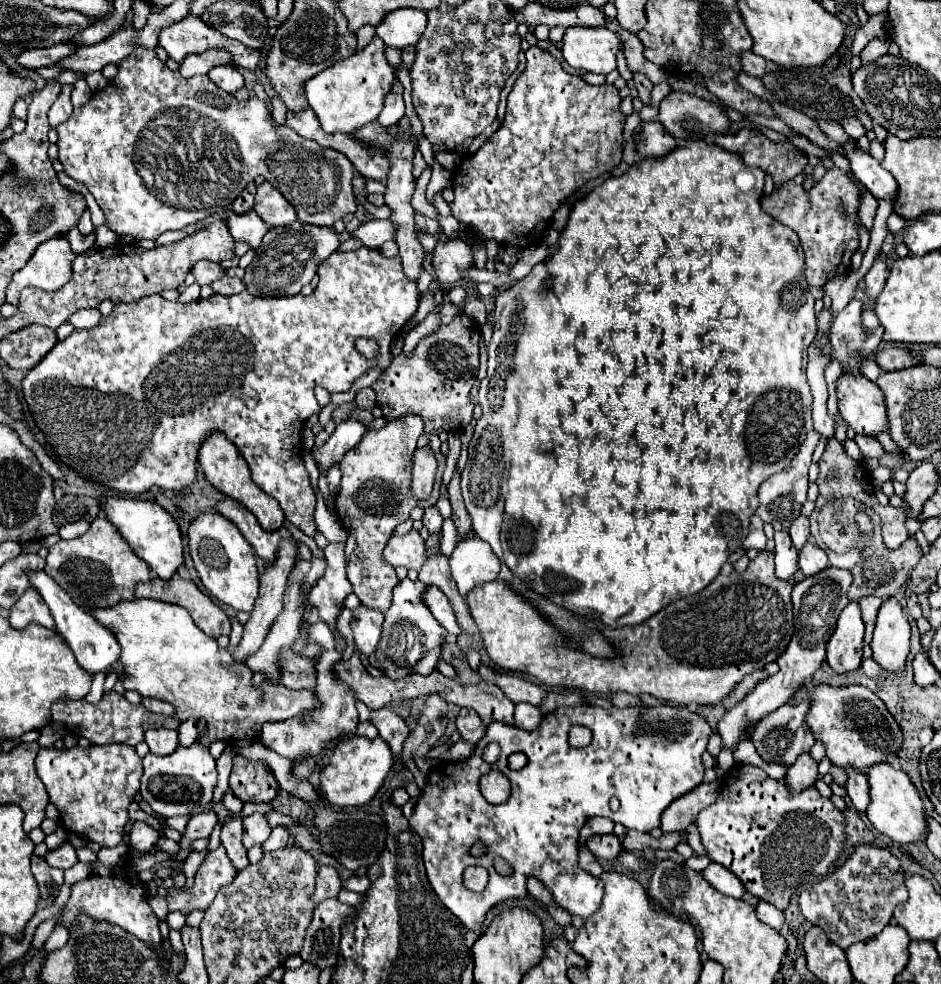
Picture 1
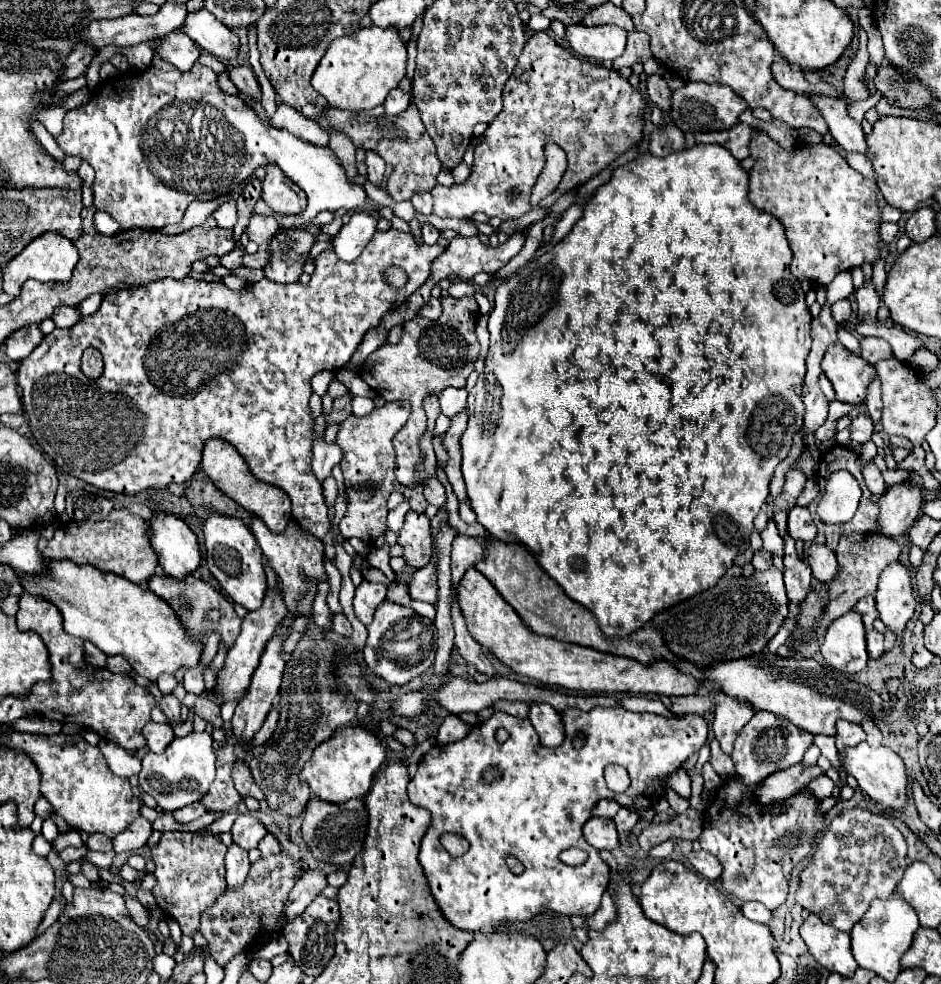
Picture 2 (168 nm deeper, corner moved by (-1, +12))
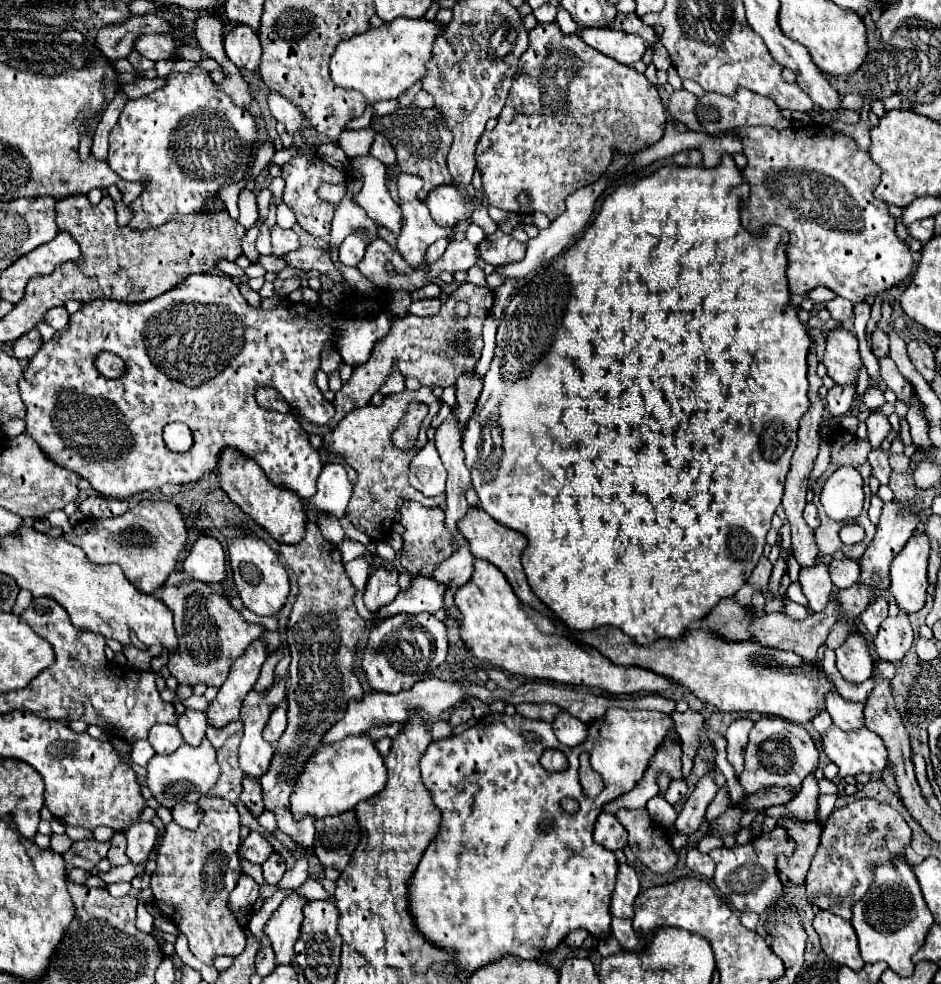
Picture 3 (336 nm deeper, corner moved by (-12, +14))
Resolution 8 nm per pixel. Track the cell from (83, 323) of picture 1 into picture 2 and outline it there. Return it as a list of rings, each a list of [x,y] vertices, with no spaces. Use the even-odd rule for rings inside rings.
[[[59,306],[51,318],[55,320],[57,328],[71,328],[81,320],[81,310],[77,306]]]

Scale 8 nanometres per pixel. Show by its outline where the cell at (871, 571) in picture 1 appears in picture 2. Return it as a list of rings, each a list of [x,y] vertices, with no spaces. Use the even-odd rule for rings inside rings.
[[[843,532],[835,554],[837,554],[839,568],[837,568],[835,580],[829,586],[829,604],[825,608],[825,614],[821,616],[821,630],[825,630],[831,620],[849,612],[857,604],[859,598],[875,594],[883,568],[887,568],[887,564],[899,562],[901,546],[895,544],[887,536],[875,536],[875,534],[863,534],[863,532]]]

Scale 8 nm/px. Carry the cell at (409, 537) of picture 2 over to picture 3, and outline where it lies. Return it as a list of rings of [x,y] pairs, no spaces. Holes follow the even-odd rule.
[[[402,502],[400,524],[404,526],[404,546],[400,552],[400,562],[412,576],[430,576],[440,562],[454,554],[454,548],[450,546],[450,530],[446,530],[444,512],[440,508],[426,508],[418,502]]]

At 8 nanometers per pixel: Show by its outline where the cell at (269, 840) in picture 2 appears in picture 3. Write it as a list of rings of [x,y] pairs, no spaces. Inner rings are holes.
[[[272,854],[264,864],[262,864],[262,872],[264,872],[264,882],[266,884],[278,884],[282,874],[286,872],[286,866],[282,866],[282,858],[280,854]]]

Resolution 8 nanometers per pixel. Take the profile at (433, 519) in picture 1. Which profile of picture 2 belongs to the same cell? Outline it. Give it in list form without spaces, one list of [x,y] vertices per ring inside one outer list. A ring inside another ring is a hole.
[[[437,478],[427,480],[427,486],[425,486],[423,494],[425,494],[427,502],[433,504],[433,506],[437,506],[437,508],[445,504],[445,486]]]

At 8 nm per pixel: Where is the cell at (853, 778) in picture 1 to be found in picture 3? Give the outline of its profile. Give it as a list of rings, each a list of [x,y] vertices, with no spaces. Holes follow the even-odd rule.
[[[838,692],[826,694],[826,710],[832,716],[832,722],[842,728],[842,730],[856,730],[864,726],[864,714],[862,714],[864,704],[850,702],[842,698]]]

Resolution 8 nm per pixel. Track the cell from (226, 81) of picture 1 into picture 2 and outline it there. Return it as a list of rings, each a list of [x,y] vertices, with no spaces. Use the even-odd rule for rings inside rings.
[[[229,66],[227,74],[229,74],[229,80],[239,88],[239,92],[249,94],[253,98],[261,98],[261,86],[255,74],[247,66]]]

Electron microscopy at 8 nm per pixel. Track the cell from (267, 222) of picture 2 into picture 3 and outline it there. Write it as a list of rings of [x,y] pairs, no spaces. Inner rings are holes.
[[[274,226],[274,228],[270,230],[270,234],[272,234],[274,256],[278,256],[278,258],[282,258],[282,256],[286,256],[288,252],[300,248],[300,240],[298,240],[298,236],[296,236],[294,230],[286,230],[286,228]]]

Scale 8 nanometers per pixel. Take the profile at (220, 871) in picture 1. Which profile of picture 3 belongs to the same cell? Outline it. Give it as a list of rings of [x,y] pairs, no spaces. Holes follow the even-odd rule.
[[[206,796],[196,804],[204,812],[202,824],[196,830],[186,830],[176,822],[166,826],[156,854],[158,868],[152,874],[150,888],[160,912],[188,938],[190,952],[200,962],[212,966],[216,956],[238,956],[246,946],[246,932],[236,926],[228,910],[228,896],[242,874],[236,854],[240,846],[240,822],[232,802]]]

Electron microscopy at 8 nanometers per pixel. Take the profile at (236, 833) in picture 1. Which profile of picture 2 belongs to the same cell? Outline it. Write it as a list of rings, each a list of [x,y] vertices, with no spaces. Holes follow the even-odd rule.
[[[231,844],[225,856],[225,866],[227,866],[227,886],[229,888],[237,888],[243,884],[243,880],[247,878],[249,872],[249,858],[247,858],[247,850],[239,848],[239,844]]]

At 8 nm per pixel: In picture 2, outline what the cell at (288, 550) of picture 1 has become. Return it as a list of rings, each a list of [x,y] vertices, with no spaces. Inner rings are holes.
[[[275,586],[275,588],[269,588],[267,590],[267,596],[263,600],[263,604],[253,610],[253,612],[247,612],[247,616],[243,618],[243,628],[241,628],[241,634],[239,638],[235,640],[235,646],[231,646],[231,650],[227,652],[227,658],[225,658],[225,664],[223,668],[219,670],[219,676],[217,676],[217,686],[215,686],[215,692],[219,696],[221,702],[227,702],[227,700],[239,700],[243,696],[243,692],[247,690],[247,684],[251,680],[251,674],[255,672],[257,664],[259,664],[259,658],[261,658],[261,652],[267,644],[267,640],[275,634],[275,628],[279,626],[279,622],[285,618],[287,614],[287,606],[285,606],[285,600],[283,600],[283,590],[281,586]]]

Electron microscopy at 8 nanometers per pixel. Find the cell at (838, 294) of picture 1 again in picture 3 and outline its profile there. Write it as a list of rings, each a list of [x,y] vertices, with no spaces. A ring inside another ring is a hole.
[[[856,384],[854,386],[834,386],[828,390],[826,396],[826,410],[830,416],[844,416],[854,406],[856,396]]]

